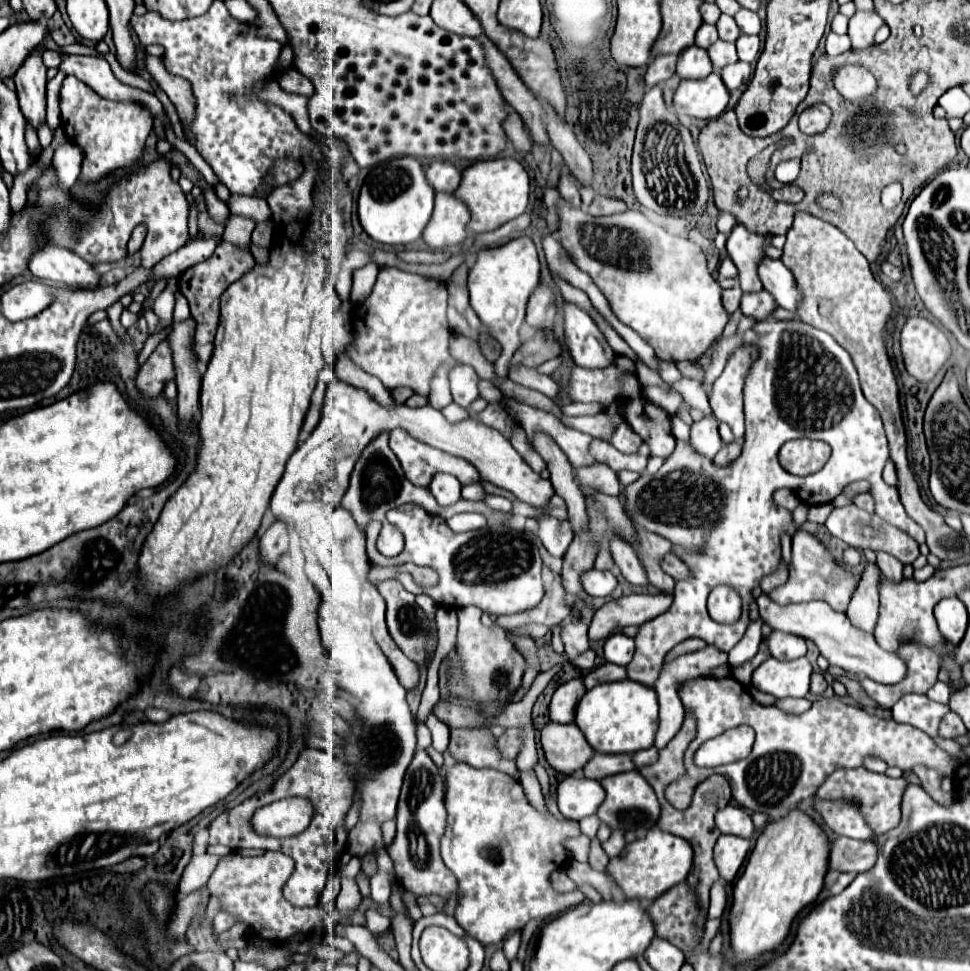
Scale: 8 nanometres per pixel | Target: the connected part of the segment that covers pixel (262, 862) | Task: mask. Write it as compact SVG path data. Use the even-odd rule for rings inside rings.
M229 853L207 881L211 897L219 901L219 909L229 913L235 923L243 923L255 937L271 943L283 943L295 935L315 935L327 917L323 903L315 907L295 907L283 897L283 885L293 873L293 859L283 853L265 853L263 857L243 857Z

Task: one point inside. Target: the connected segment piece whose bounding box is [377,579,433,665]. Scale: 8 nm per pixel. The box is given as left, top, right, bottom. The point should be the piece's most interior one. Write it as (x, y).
(408, 624)

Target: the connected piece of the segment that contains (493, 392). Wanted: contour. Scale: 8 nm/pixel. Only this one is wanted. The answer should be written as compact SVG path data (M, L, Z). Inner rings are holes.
M479 381L479 393L483 399L487 399L489 403L499 403L503 399L501 391L491 383L491 381Z

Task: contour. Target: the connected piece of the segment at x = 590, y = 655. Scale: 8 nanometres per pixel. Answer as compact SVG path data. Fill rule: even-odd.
M589 649L587 653L579 655L579 659L575 659L573 665L577 665L579 669L593 669L595 667L595 651Z

